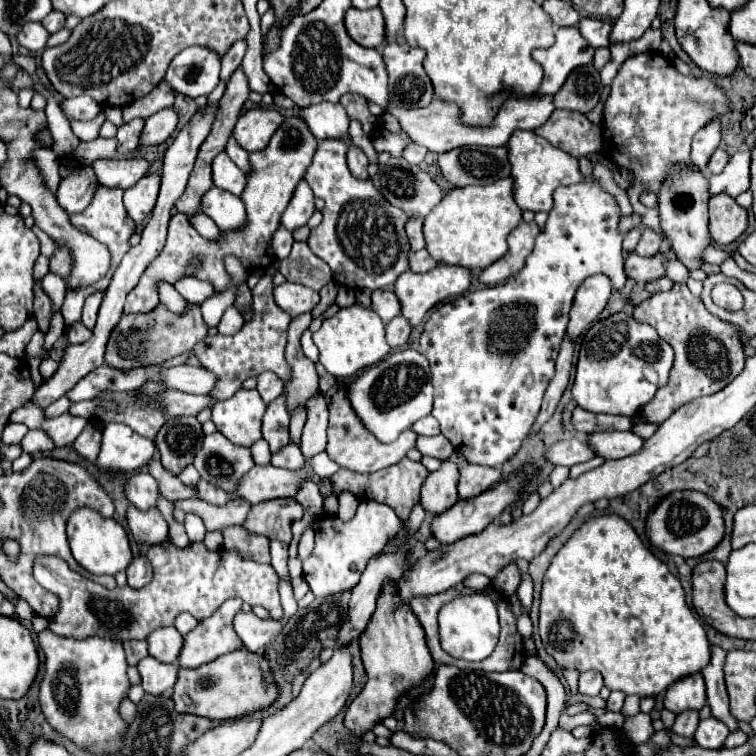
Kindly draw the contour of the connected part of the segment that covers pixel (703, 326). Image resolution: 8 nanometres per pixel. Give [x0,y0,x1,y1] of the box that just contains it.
[633,285,745,425]

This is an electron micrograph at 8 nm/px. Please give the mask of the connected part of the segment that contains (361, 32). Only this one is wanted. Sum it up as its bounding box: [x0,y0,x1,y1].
[345,7,385,49]

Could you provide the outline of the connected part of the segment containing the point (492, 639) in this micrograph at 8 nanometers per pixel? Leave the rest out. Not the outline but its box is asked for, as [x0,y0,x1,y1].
[439,591,499,661]

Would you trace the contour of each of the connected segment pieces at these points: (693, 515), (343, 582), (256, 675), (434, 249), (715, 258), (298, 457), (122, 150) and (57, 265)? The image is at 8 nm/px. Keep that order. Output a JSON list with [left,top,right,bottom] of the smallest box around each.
[[647,491,725,559],[303,499,399,597],[175,647,279,721],[423,177,521,269],[703,245,731,263],[271,439,303,469],[113,119,145,159],[49,245,73,279]]

